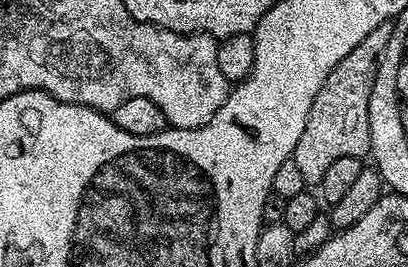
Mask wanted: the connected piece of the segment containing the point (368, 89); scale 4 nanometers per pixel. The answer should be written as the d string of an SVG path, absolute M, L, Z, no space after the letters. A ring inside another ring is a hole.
M390 23L379 24L379 28L368 34L356 48L351 48L351 52L347 52L347 56L331 68L331 76L323 80L323 88L319 88L319 96L315 96L311 112L307 112L303 136L299 136L299 144L295 144L293 149L292 158L307 184L320 184L323 172L327 172L335 160L343 160L343 156L364 159L370 153L369 101L377 75L377 63L391 40L392 31Z

